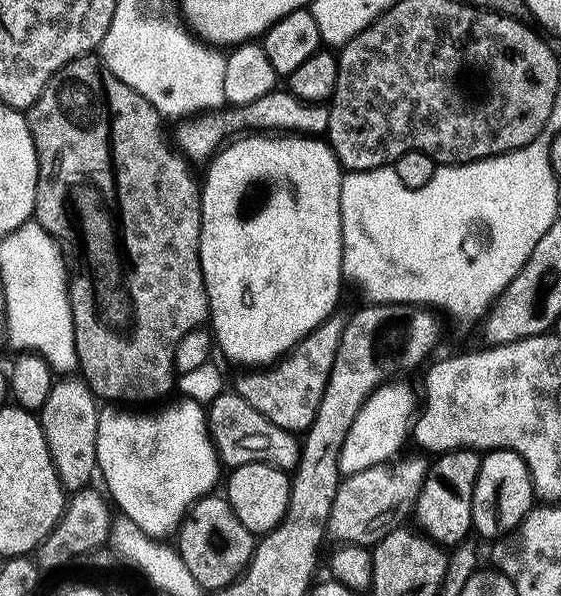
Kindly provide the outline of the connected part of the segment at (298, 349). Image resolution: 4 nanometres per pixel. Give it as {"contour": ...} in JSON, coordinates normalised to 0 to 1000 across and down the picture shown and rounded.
{"contour":[[[597,527],[578,539],[494,611],[465,621],[433,622],[431,633],[419,644],[415,639],[415,656],[462,695],[471,695],[478,708],[499,715],[499,721],[526,728],[551,725],[563,708],[563,695],[570,695],[570,674],[578,674],[578,661],[592,634],[592,617],[599,614],[599,594],[613,567],[619,539],[606,532],[608,529]]]}

